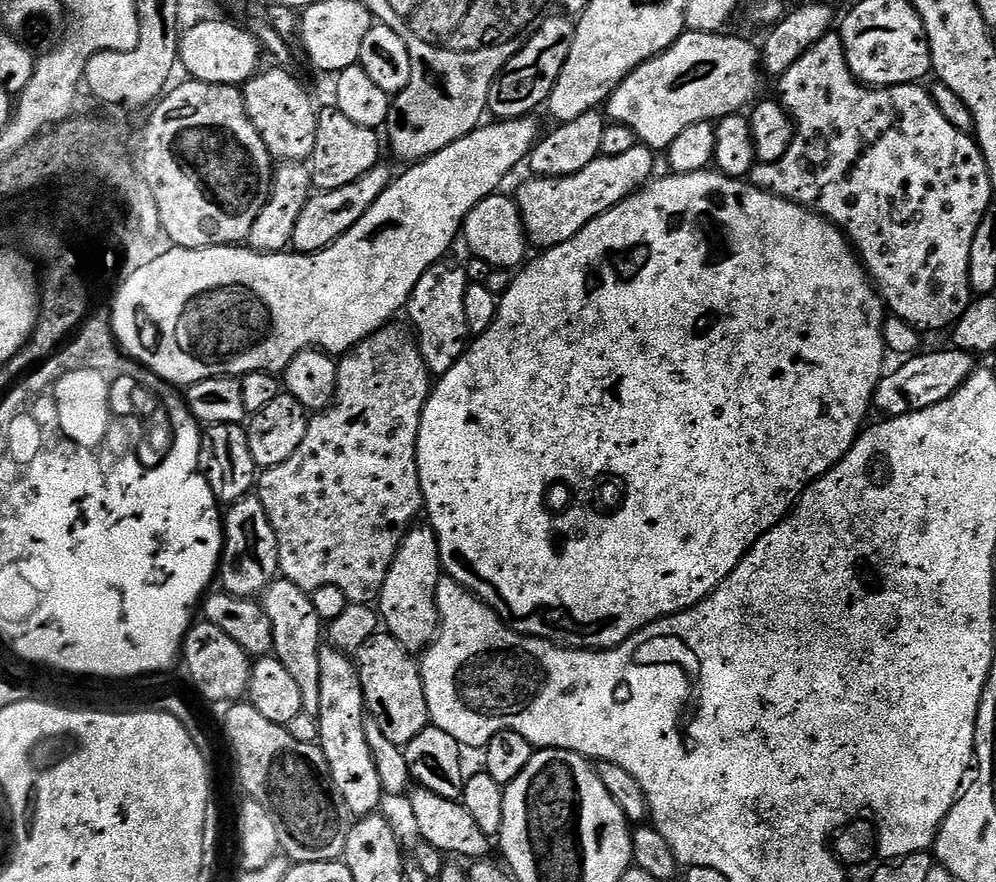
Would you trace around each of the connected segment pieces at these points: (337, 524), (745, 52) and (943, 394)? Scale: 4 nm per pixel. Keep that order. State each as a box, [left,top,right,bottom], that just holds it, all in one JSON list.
[[258,326,430,602],[607,32,762,150],[872,349,974,417]]

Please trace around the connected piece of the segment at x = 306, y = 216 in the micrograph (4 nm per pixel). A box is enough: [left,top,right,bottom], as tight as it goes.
[291,162,394,252]

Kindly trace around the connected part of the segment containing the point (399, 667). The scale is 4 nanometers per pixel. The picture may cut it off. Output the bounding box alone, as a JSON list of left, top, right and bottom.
[354,631,429,745]

